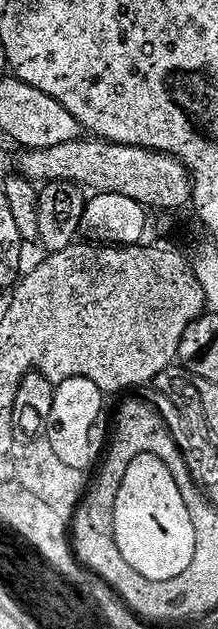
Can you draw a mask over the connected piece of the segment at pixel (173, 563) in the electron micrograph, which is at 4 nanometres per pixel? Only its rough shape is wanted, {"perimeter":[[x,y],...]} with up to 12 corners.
{"perimeter":[[150,453],[119,486],[119,554],[151,582],[190,564],[185,496]]}

